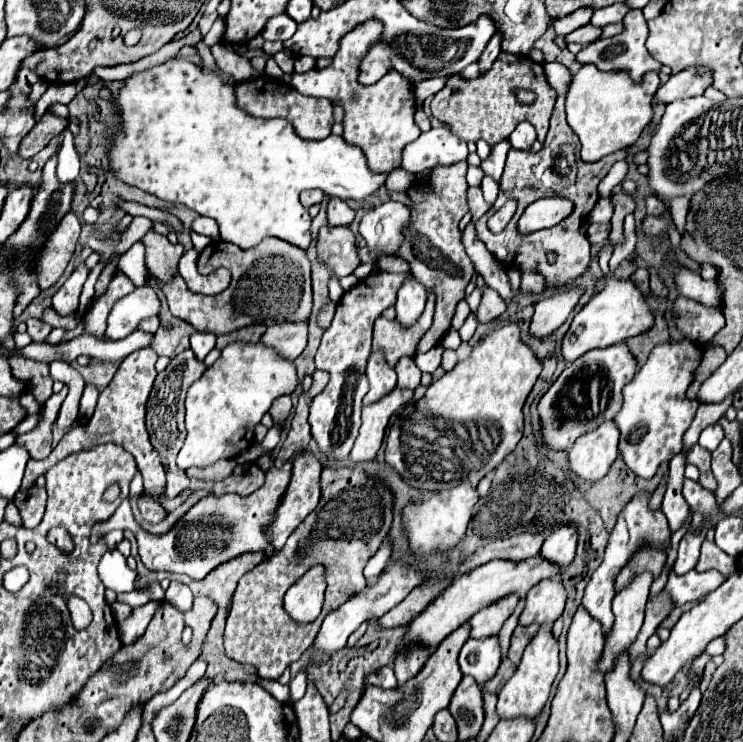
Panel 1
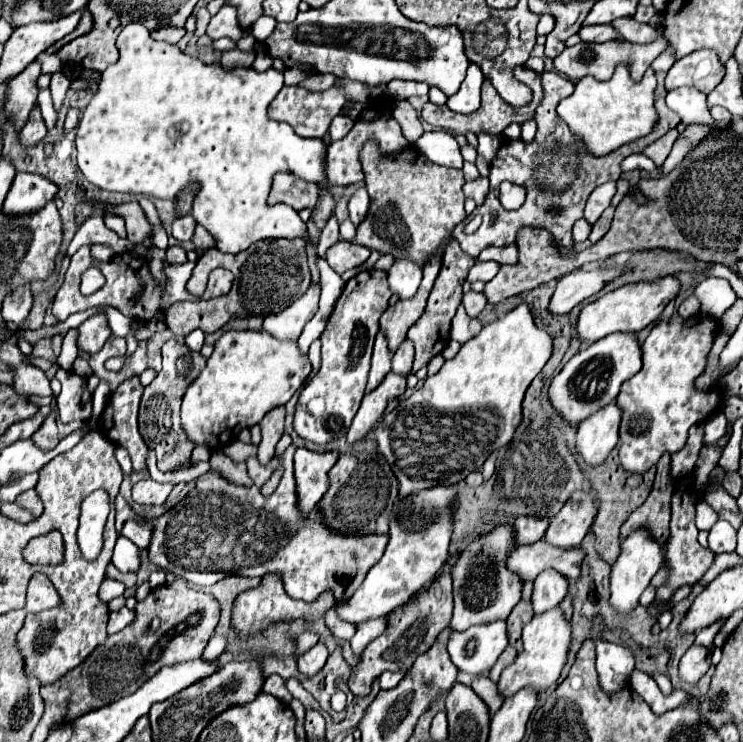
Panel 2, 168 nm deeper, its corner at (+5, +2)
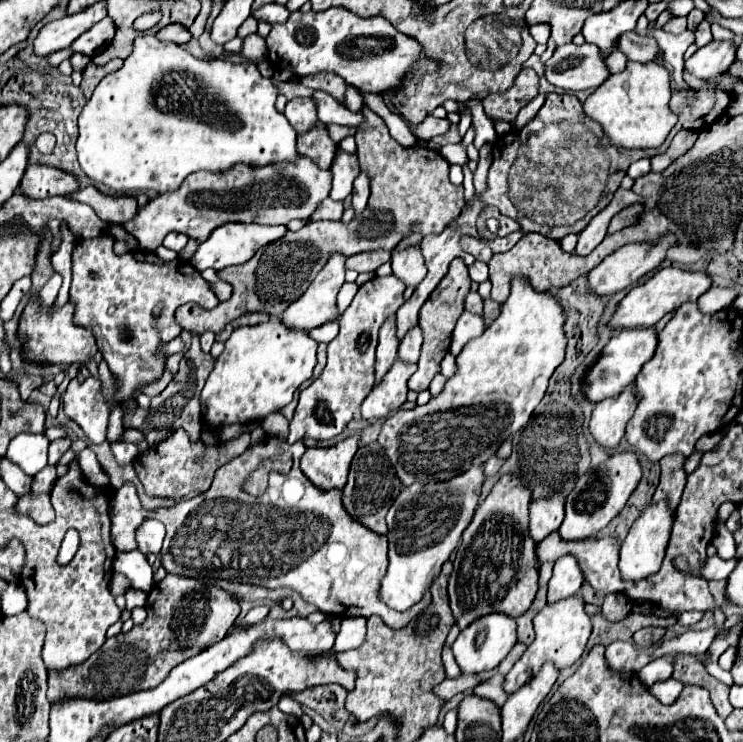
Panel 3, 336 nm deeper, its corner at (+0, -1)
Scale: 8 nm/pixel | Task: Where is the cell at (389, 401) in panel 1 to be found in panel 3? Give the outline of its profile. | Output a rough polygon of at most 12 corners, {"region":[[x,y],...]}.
{"region":[[397,359],[361,405],[365,421],[387,417],[407,399],[415,365]]}

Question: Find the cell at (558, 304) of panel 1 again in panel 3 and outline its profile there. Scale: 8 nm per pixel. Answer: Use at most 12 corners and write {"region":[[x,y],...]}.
{"region":[[673,235],[623,245],[587,275],[589,293],[609,297],[657,269]]}

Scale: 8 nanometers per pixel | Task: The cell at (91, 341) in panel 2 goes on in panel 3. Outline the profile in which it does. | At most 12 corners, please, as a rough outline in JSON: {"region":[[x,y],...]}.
{"region":[[33,299],[21,317],[25,357],[83,363],[93,333],[73,323],[73,305],[55,313]]}

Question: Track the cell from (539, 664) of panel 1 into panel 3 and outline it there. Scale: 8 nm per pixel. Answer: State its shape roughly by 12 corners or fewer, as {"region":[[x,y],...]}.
{"region":[[577,595],[535,615],[535,641],[507,673],[519,691],[543,663],[563,671],[585,651],[591,621]]}

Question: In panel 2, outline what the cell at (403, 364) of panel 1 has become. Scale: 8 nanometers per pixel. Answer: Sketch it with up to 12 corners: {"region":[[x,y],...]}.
{"region":[[404,340],[394,352],[392,372],[406,376],[414,362],[414,344]]}

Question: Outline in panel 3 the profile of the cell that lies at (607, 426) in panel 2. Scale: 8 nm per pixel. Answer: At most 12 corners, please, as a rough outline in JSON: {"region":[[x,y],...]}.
{"region":[[635,385],[595,405],[589,433],[615,449],[637,407]]}

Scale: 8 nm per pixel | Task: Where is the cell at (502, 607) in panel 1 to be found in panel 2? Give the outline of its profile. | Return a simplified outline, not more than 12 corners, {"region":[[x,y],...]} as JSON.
{"region":[[514,528],[468,542],[452,566],[450,626],[506,620],[522,580]]}

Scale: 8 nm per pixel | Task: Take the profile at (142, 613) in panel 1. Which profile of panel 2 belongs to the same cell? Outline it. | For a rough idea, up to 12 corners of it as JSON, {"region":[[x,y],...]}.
{"region":[[126,606],[110,612],[108,634],[132,622],[134,610]]}

